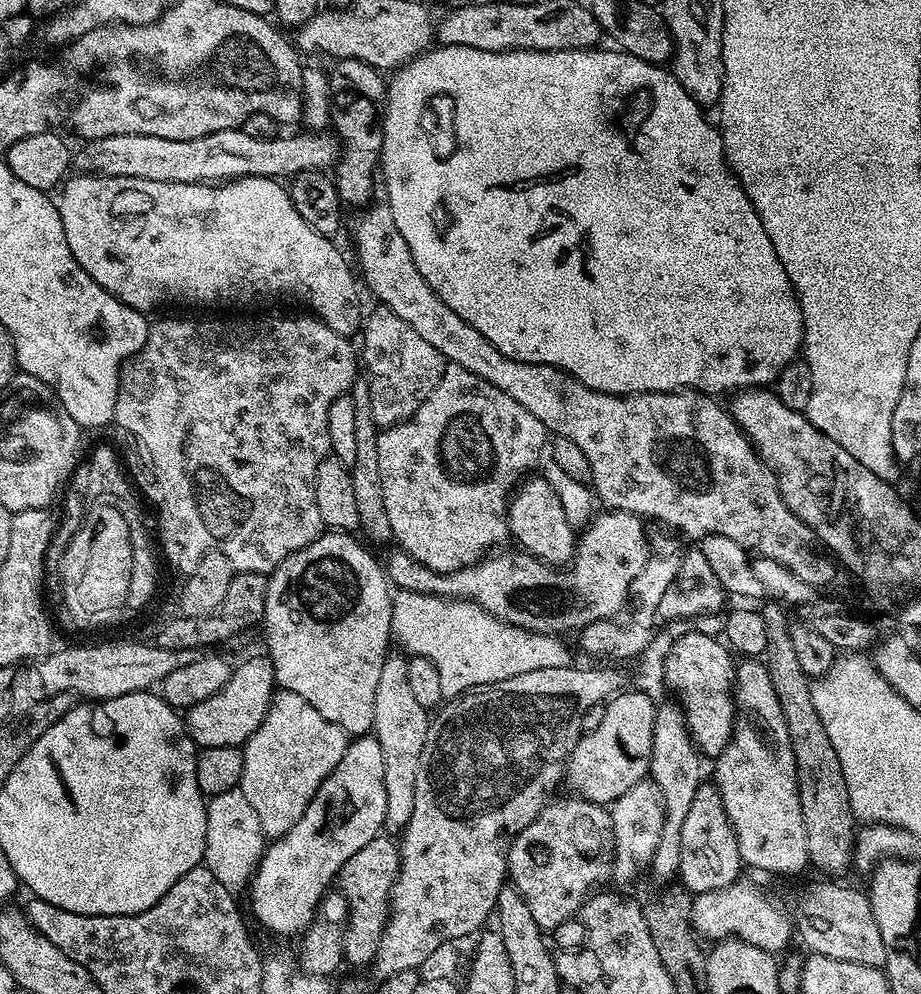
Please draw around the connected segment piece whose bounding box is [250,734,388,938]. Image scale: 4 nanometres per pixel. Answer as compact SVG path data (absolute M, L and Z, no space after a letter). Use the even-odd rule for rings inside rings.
M375 735L357 736L342 754L342 762L324 779L310 806L306 806L306 814L285 836L265 847L260 867L250 881L257 922L276 936L299 937L315 920L346 858L358 854L366 842L381 835L387 814L388 783L382 778L382 746L378 746Z

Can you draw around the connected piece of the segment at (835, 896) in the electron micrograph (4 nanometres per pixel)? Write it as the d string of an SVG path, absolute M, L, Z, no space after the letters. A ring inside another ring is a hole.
M812 884L796 900L794 932L809 949L809 953L854 962L871 968L884 968L886 942L878 931L878 922L870 910L870 902L863 891L843 888L840 884Z

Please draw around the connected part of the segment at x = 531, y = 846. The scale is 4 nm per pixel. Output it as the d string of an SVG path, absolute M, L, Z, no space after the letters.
M583 798L568 799L572 800L553 799L545 804L525 828L511 837L506 849L507 879L522 894L530 914L534 914L534 922L542 930L556 928L571 916L573 919L585 900L609 883L612 874L616 847L611 811Z

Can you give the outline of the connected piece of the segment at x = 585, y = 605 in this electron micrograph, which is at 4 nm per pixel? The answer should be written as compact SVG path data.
M597 511L592 519L583 525L576 542L576 554L572 557L571 564L563 570L550 564L543 564L537 556L531 556L527 550L515 550L516 552L500 550L457 572L435 572L412 560L410 554L393 550L388 556L388 561L386 559L383 561L382 567L389 585L395 586L399 591L447 596L453 600L474 600L490 615L497 616L505 624L526 628L529 632L541 632L547 636L572 631L575 633L588 624L597 624L599 620L619 617L616 615L623 608L625 611L629 603L631 583L642 572L650 555L648 536L644 533L644 527L646 527L645 521L632 512Z

